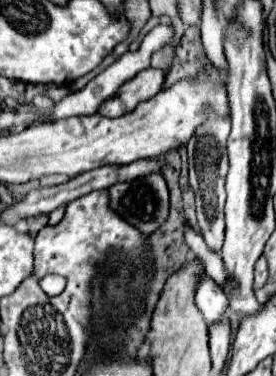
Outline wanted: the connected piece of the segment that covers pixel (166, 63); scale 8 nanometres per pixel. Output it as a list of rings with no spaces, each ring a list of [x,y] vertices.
[[[165,46],[163,50],[157,50],[151,56],[151,66],[159,68],[163,72],[169,72],[171,66],[173,66],[173,60],[175,60],[175,48],[173,46]]]

